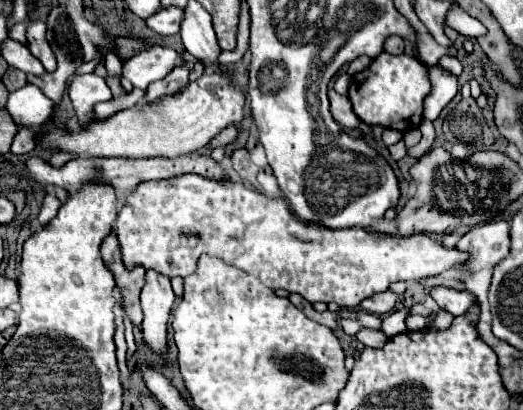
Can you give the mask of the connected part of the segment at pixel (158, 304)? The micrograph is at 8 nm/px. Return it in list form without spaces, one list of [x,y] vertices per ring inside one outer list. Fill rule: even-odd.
[[[149,270],[141,290],[143,340],[159,356],[167,354],[167,322],[175,302],[175,294],[167,276]]]

